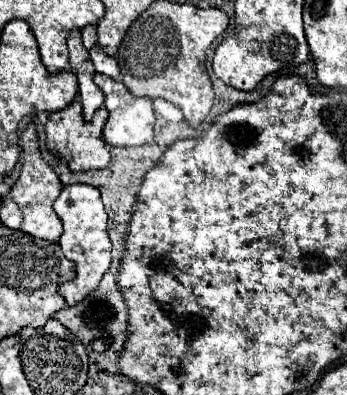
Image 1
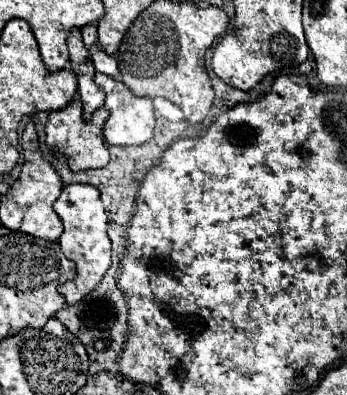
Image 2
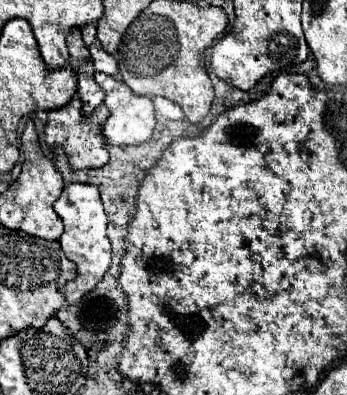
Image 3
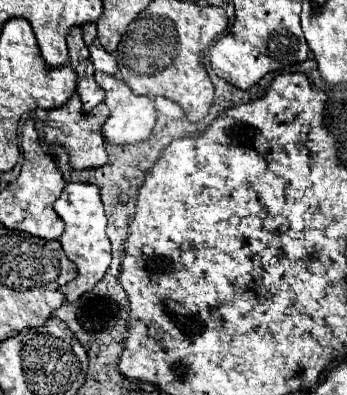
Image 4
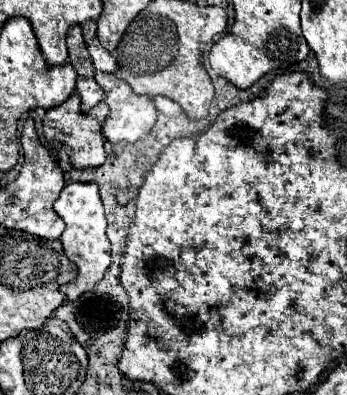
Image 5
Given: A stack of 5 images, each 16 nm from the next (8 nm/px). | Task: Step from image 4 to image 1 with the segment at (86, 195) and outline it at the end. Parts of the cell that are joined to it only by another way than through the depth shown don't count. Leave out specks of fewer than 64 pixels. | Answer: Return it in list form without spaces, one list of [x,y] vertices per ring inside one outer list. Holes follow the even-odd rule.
[[[90,184],[64,186],[62,194],[54,202],[54,212],[60,216],[60,220],[64,224],[64,234],[60,236],[58,244],[64,252],[64,256],[76,264],[76,278],[72,282],[62,284],[58,288],[58,292],[60,292],[60,296],[64,296],[68,306],[74,306],[80,300],[84,300],[92,290],[96,290],[102,276],[111,266],[112,243],[106,232],[108,216],[106,216],[104,204],[100,200],[98,188],[94,188]]]

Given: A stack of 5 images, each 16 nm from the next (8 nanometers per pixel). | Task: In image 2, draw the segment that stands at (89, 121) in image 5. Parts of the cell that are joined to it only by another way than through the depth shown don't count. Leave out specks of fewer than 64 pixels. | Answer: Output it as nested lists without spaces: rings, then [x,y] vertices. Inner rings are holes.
[[[74,98],[68,106],[54,110],[48,114],[48,122],[46,122],[46,144],[52,148],[58,148],[64,152],[64,156],[68,158],[68,164],[74,172],[78,170],[90,170],[90,168],[104,168],[110,160],[104,136],[102,136],[102,126],[108,118],[108,110],[106,106],[100,106],[94,110],[92,118],[86,120],[82,116],[82,104],[78,98]]]

